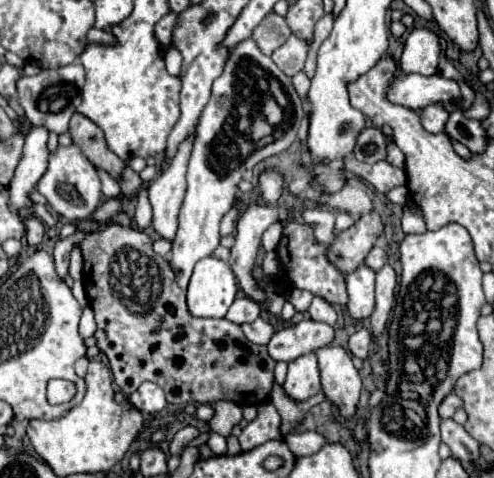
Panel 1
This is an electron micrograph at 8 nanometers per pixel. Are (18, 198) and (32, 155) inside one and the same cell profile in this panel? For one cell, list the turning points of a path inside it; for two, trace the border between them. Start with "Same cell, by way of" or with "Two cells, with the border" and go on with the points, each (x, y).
Same cell, by way of (21, 177)

